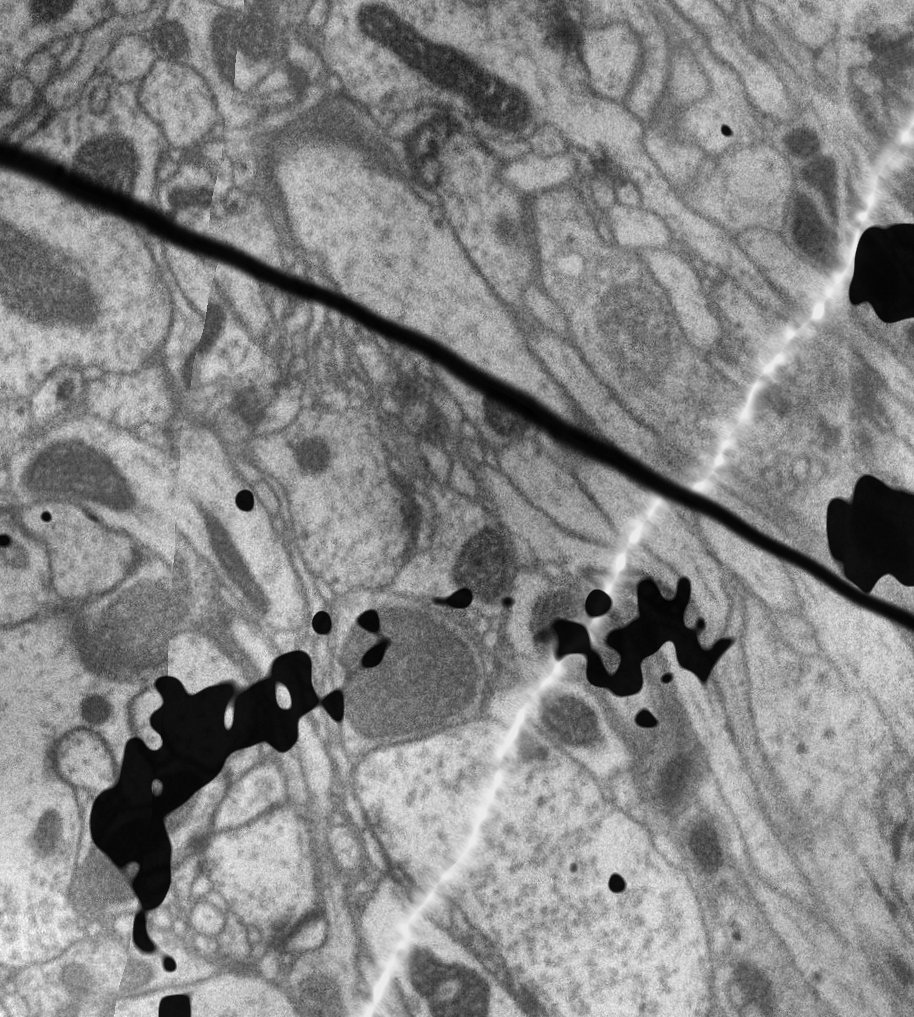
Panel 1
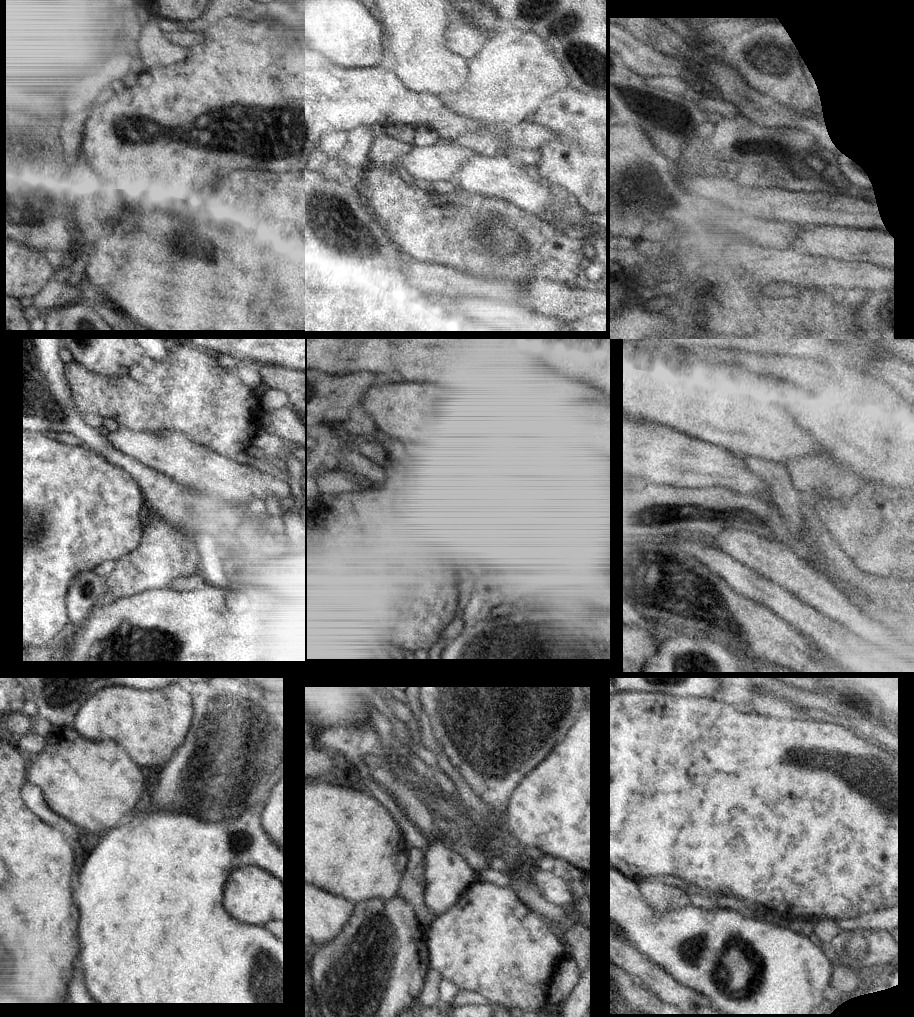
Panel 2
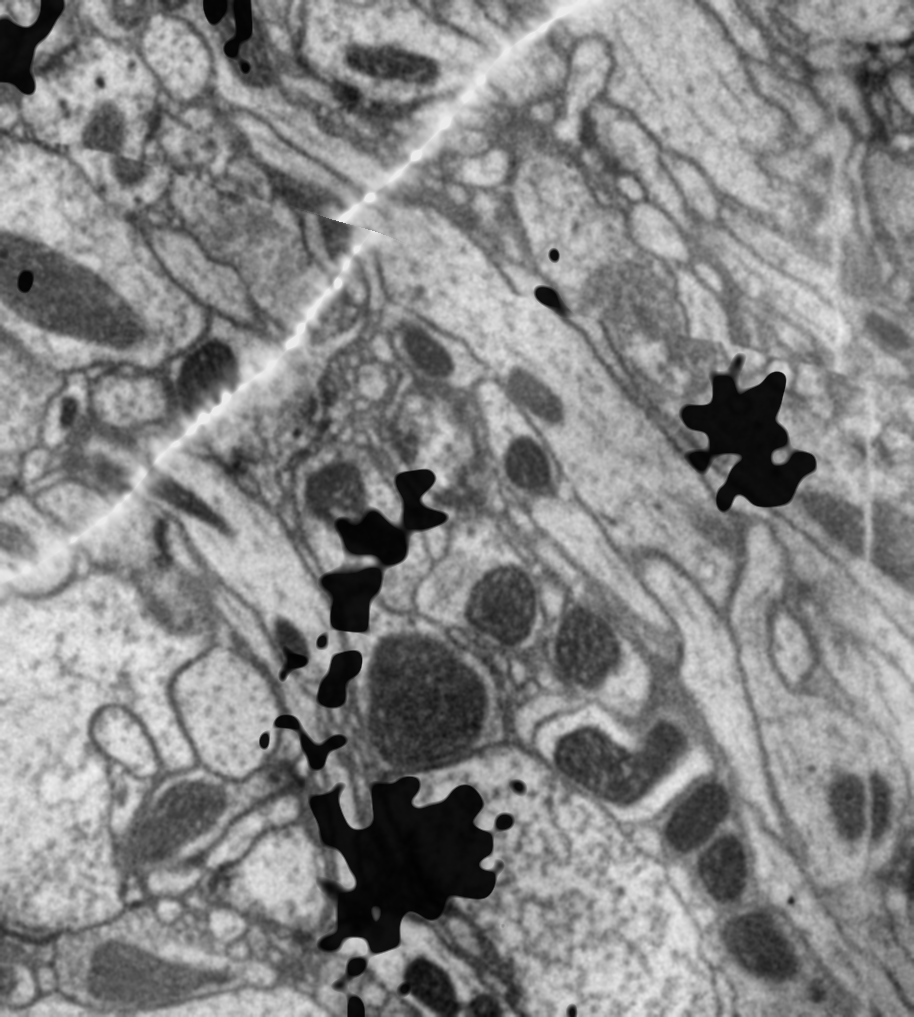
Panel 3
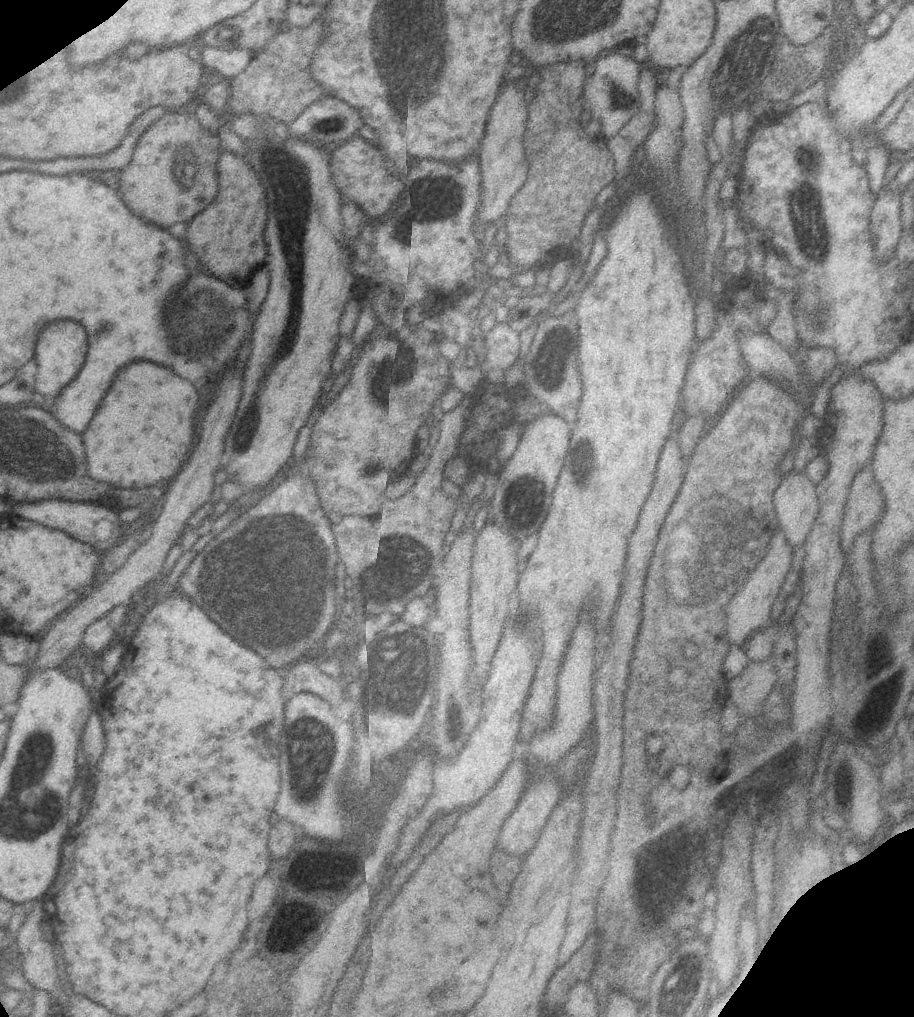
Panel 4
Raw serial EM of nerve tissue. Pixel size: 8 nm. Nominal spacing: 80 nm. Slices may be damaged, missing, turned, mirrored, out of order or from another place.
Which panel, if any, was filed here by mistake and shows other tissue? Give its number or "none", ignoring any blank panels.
none

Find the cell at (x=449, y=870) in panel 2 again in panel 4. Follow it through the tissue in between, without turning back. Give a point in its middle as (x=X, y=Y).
(x=77, y=520)

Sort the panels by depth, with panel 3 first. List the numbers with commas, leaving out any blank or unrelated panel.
3, 4, 1, 2

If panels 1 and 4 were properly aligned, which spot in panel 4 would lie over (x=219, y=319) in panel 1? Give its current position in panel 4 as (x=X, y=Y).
(x=447, y=205)

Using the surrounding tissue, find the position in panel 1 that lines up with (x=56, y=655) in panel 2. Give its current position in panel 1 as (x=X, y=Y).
(x=3, y=426)

